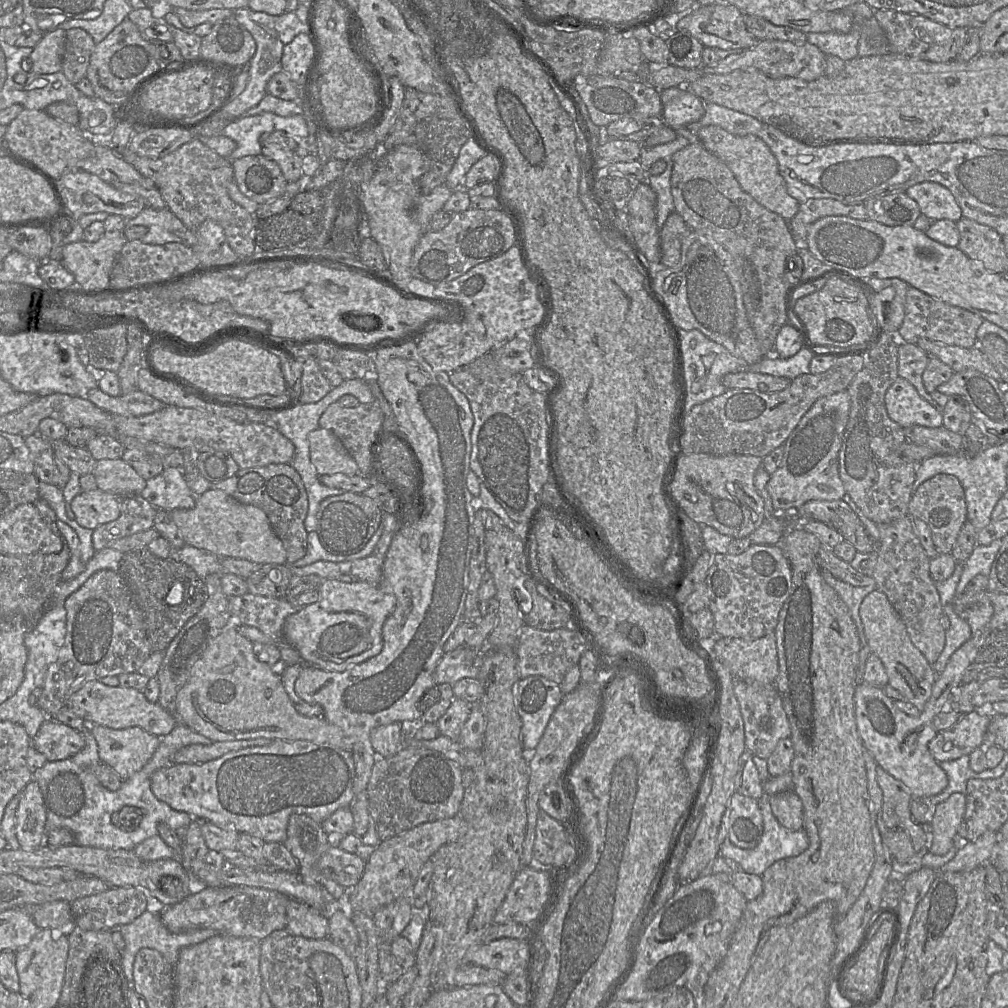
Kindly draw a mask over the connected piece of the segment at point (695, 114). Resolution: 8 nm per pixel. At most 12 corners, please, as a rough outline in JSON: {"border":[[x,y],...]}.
{"border":[[686,87],[659,91],[661,121],[689,143],[700,143],[686,126],[699,122],[705,102]]}

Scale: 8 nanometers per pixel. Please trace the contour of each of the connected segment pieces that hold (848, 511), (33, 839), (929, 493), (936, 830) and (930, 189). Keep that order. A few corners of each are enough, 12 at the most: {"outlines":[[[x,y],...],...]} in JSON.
{"outlines":[[[843,499],[811,500],[795,513],[836,529],[858,552],[876,549]],[[35,780],[16,810],[20,848],[45,842],[46,809]],[[937,474],[911,496],[908,514],[950,554],[967,521],[958,478]],[[958,792],[932,809],[930,853],[955,846],[966,796]],[[937,182],[914,184],[905,193],[921,214],[956,223],[962,210]]]}

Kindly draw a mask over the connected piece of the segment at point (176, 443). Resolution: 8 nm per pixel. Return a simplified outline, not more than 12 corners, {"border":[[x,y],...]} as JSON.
{"border":[[165,406],[112,416],[119,434],[240,469],[289,464],[295,447],[264,423]]}

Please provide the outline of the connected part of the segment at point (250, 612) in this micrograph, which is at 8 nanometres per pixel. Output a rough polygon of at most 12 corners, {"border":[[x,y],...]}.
{"border":[[247,592],[228,598],[233,625],[278,646],[281,666],[301,662],[283,636],[292,600]]}

